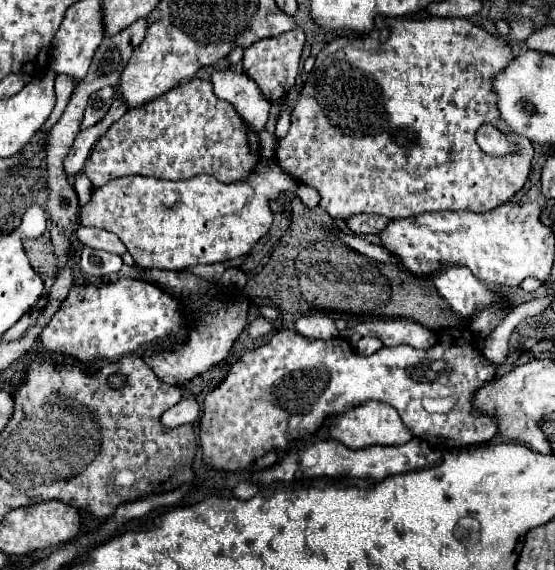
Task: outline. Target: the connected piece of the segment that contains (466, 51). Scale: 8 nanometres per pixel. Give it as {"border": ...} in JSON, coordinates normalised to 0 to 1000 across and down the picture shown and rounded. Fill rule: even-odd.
{"border":[[[769,30],[769,33],[694,33],[694,40],[705,47],[705,61],[694,75],[679,75],[676,68],[647,65],[647,61],[622,61],[604,72],[589,86],[582,86],[568,100],[568,118],[557,128],[557,139],[550,142],[532,191],[524,198],[524,223],[517,240],[499,251],[495,275],[506,286],[506,293],[535,318],[546,325],[560,325],[575,335],[578,342],[578,367],[586,367],[600,384],[625,384],[629,377],[640,374],[679,374],[697,384],[726,384],[726,381],[744,381],[755,374],[769,370],[852,370],[852,374],[877,374],[906,356],[914,356],[939,328],[946,325],[953,300],[957,300],[957,279],[960,279],[960,254],[953,244],[932,237],[906,209],[895,191],[895,167],[888,160],[888,135],[899,132],[924,104],[924,86],[914,72],[906,72],[895,61],[877,58],[874,51],[859,47],[845,33],[791,33],[791,30]],[[870,216],[888,216],[903,233],[910,233],[921,247],[932,251],[935,268],[917,272],[917,279],[895,279],[874,272],[863,254],[856,251],[856,230]]]}

